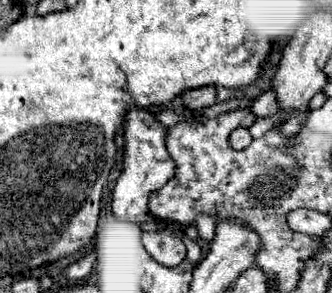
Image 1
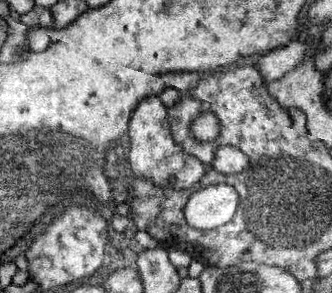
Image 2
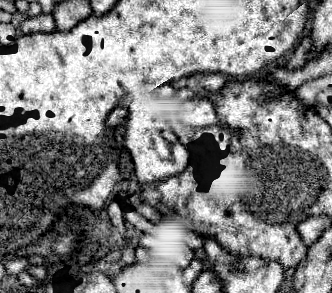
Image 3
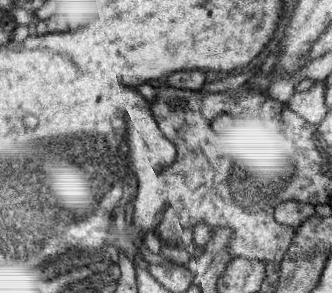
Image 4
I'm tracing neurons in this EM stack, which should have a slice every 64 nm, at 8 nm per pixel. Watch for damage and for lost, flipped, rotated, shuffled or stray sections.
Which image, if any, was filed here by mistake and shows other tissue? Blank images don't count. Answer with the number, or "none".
none

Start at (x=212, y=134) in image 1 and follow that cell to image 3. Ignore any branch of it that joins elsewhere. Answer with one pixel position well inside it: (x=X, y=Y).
(x=249, y=190)

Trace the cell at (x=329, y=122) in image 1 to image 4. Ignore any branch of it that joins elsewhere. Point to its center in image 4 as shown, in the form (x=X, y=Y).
(x=311, y=105)

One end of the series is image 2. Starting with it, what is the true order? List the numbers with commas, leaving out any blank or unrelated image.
2, 3, 4, 1

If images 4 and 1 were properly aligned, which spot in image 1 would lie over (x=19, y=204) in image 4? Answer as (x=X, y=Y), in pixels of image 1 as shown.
(x=26, y=193)

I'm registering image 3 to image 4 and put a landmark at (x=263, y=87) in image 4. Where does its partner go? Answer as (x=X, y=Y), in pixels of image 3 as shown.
(x=284, y=93)

